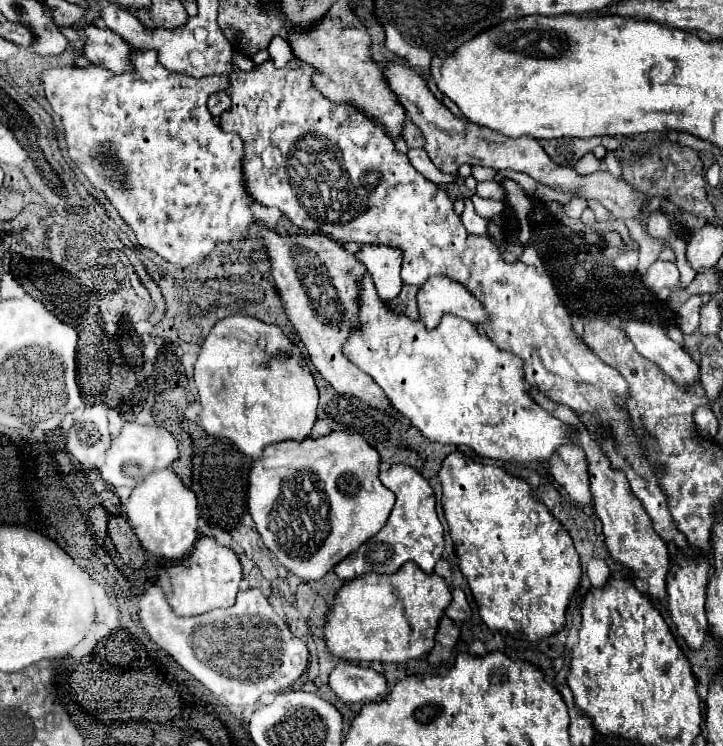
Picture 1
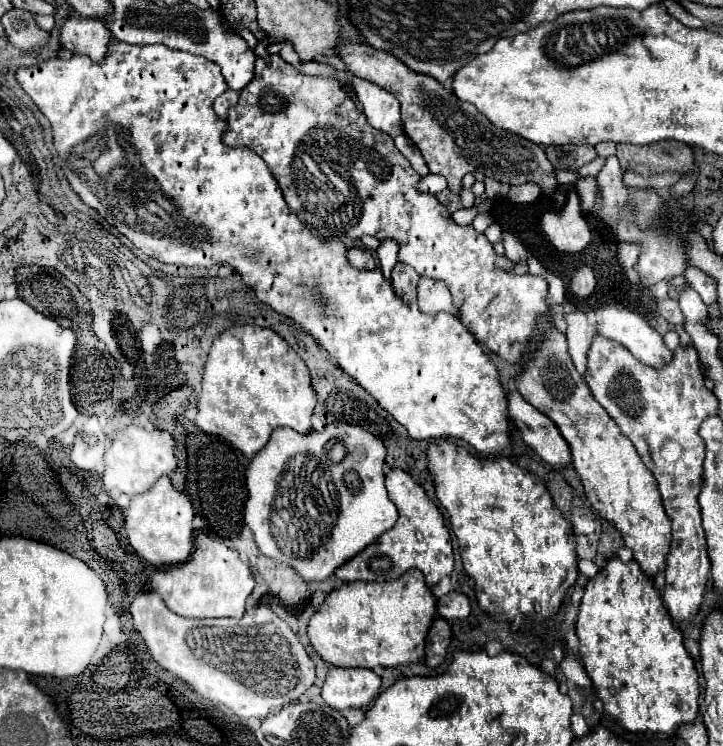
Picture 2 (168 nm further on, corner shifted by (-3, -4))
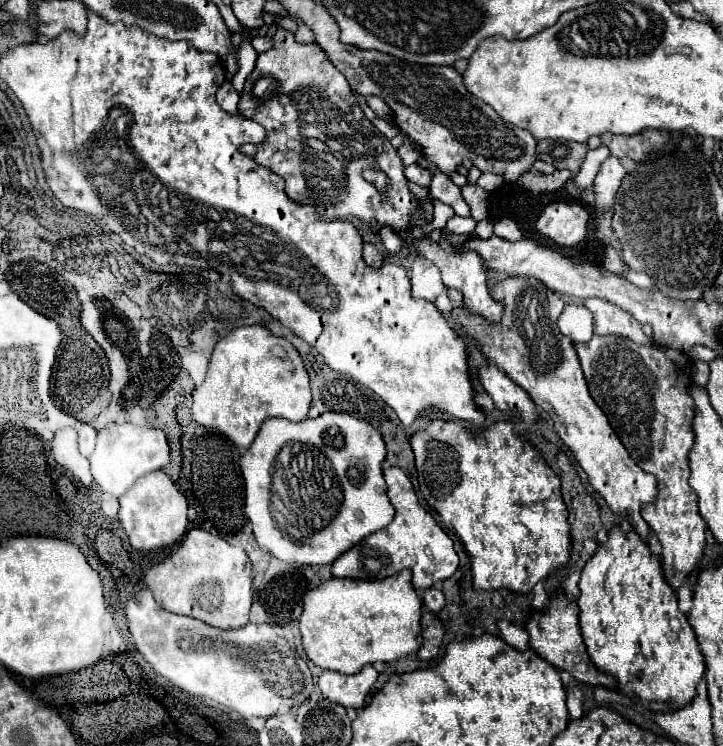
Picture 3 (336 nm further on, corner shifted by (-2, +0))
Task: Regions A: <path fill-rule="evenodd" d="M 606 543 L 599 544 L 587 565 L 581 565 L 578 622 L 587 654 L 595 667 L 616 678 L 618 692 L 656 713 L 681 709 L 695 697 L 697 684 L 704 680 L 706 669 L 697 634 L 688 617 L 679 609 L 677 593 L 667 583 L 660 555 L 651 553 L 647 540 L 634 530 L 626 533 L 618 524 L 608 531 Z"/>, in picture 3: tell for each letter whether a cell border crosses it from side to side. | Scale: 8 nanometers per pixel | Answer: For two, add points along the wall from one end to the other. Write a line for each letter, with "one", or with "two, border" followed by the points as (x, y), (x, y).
A: one

